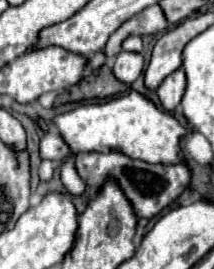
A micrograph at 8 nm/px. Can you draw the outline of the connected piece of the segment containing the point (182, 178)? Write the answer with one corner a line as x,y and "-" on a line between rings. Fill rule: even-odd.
97,151
77,153
75,155
75,167
77,167
77,173
81,175
81,179
93,191
97,191
105,183
105,179
109,179
109,177
117,179
117,183
121,185
125,195
133,201
135,213
139,217
145,217
145,219
153,219
153,217
161,215
169,205
173,205
173,201
191,183
191,169
185,163
179,163
179,165
153,165
153,163
147,163
147,161
131,159
131,157
127,157
119,151
111,151
111,153
97,153

